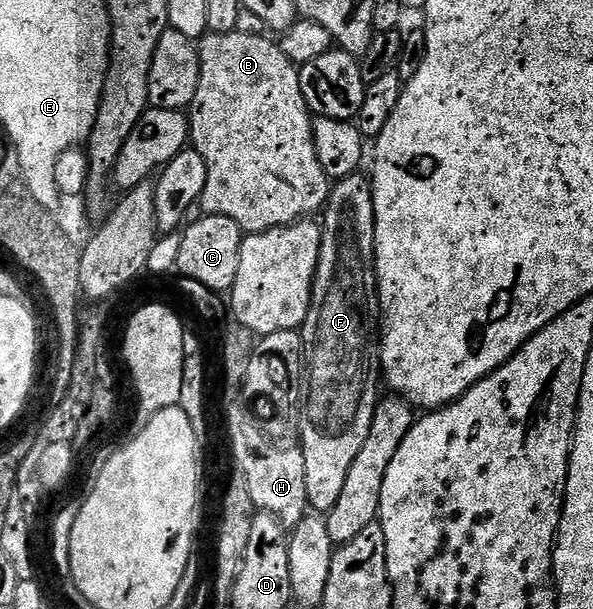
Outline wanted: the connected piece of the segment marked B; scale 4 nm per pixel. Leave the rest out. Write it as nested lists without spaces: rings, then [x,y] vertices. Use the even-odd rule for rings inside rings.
[[[237,31],[224,32],[222,34],[207,34],[198,41],[199,49],[199,81],[197,82],[197,94],[193,111],[189,116],[189,132],[193,137],[193,144],[198,151],[202,152],[203,159],[207,161],[207,184],[203,188],[201,197],[202,211],[208,216],[228,216],[233,218],[233,222],[238,224],[240,229],[248,233],[266,232],[269,228],[286,226],[298,221],[303,212],[303,203],[307,200],[307,192],[299,188],[299,176],[295,172],[316,171],[317,161],[315,158],[315,138],[313,135],[313,120],[309,115],[309,109],[304,103],[303,91],[299,89],[298,83],[292,77],[296,75],[296,65],[288,60],[287,56],[278,47],[275,48],[266,38],[258,35],[239,33]]]

